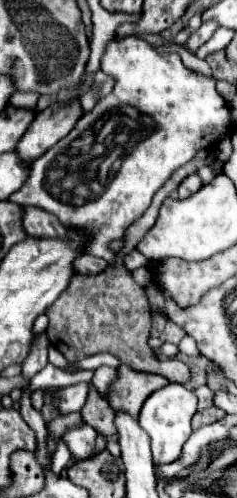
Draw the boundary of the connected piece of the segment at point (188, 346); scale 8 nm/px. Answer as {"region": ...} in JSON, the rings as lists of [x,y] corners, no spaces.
{"region":[[[185,335],[181,340],[179,344],[179,351],[191,357],[200,355],[195,340],[189,335]]]}

